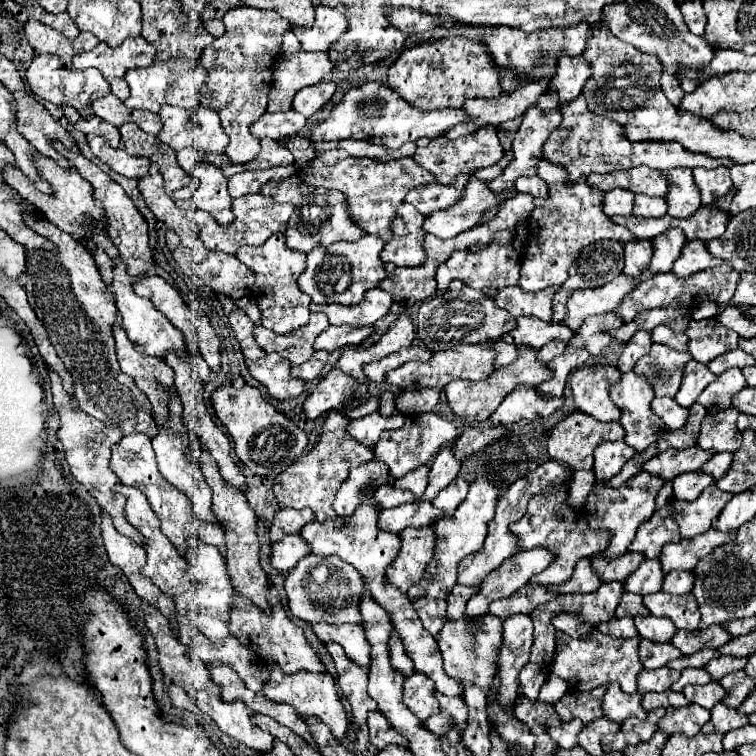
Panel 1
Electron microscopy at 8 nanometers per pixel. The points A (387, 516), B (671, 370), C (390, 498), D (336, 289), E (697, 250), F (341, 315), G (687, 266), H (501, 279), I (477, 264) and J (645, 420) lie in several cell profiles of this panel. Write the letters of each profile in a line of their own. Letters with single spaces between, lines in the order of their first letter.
A
B
C
D
E G
F
H I
J

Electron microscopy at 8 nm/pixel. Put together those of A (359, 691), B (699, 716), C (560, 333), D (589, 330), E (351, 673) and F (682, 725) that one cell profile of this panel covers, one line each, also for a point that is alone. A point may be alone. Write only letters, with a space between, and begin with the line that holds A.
A E
B F
C
D

